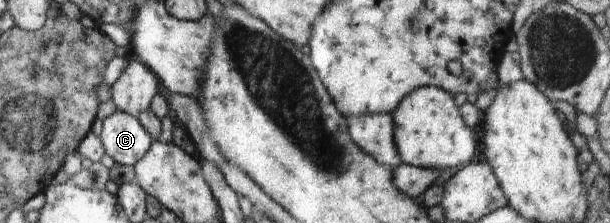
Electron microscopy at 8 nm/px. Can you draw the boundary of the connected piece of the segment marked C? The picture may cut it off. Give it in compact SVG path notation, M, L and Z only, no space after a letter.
M117 110L102 122L99 137L104 151L117 164L130 167L147 154L154 141L137 117Z

